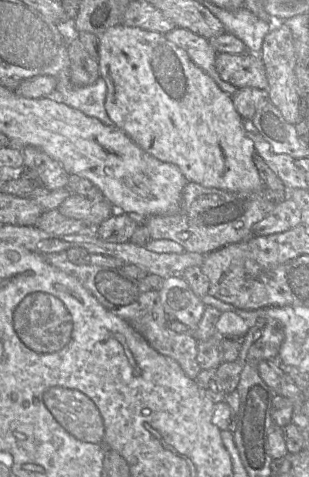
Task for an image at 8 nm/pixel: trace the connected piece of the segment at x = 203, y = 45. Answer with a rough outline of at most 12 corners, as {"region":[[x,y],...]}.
{"region":[[181,27],[164,35],[231,96],[238,88],[216,71],[208,39]]}

